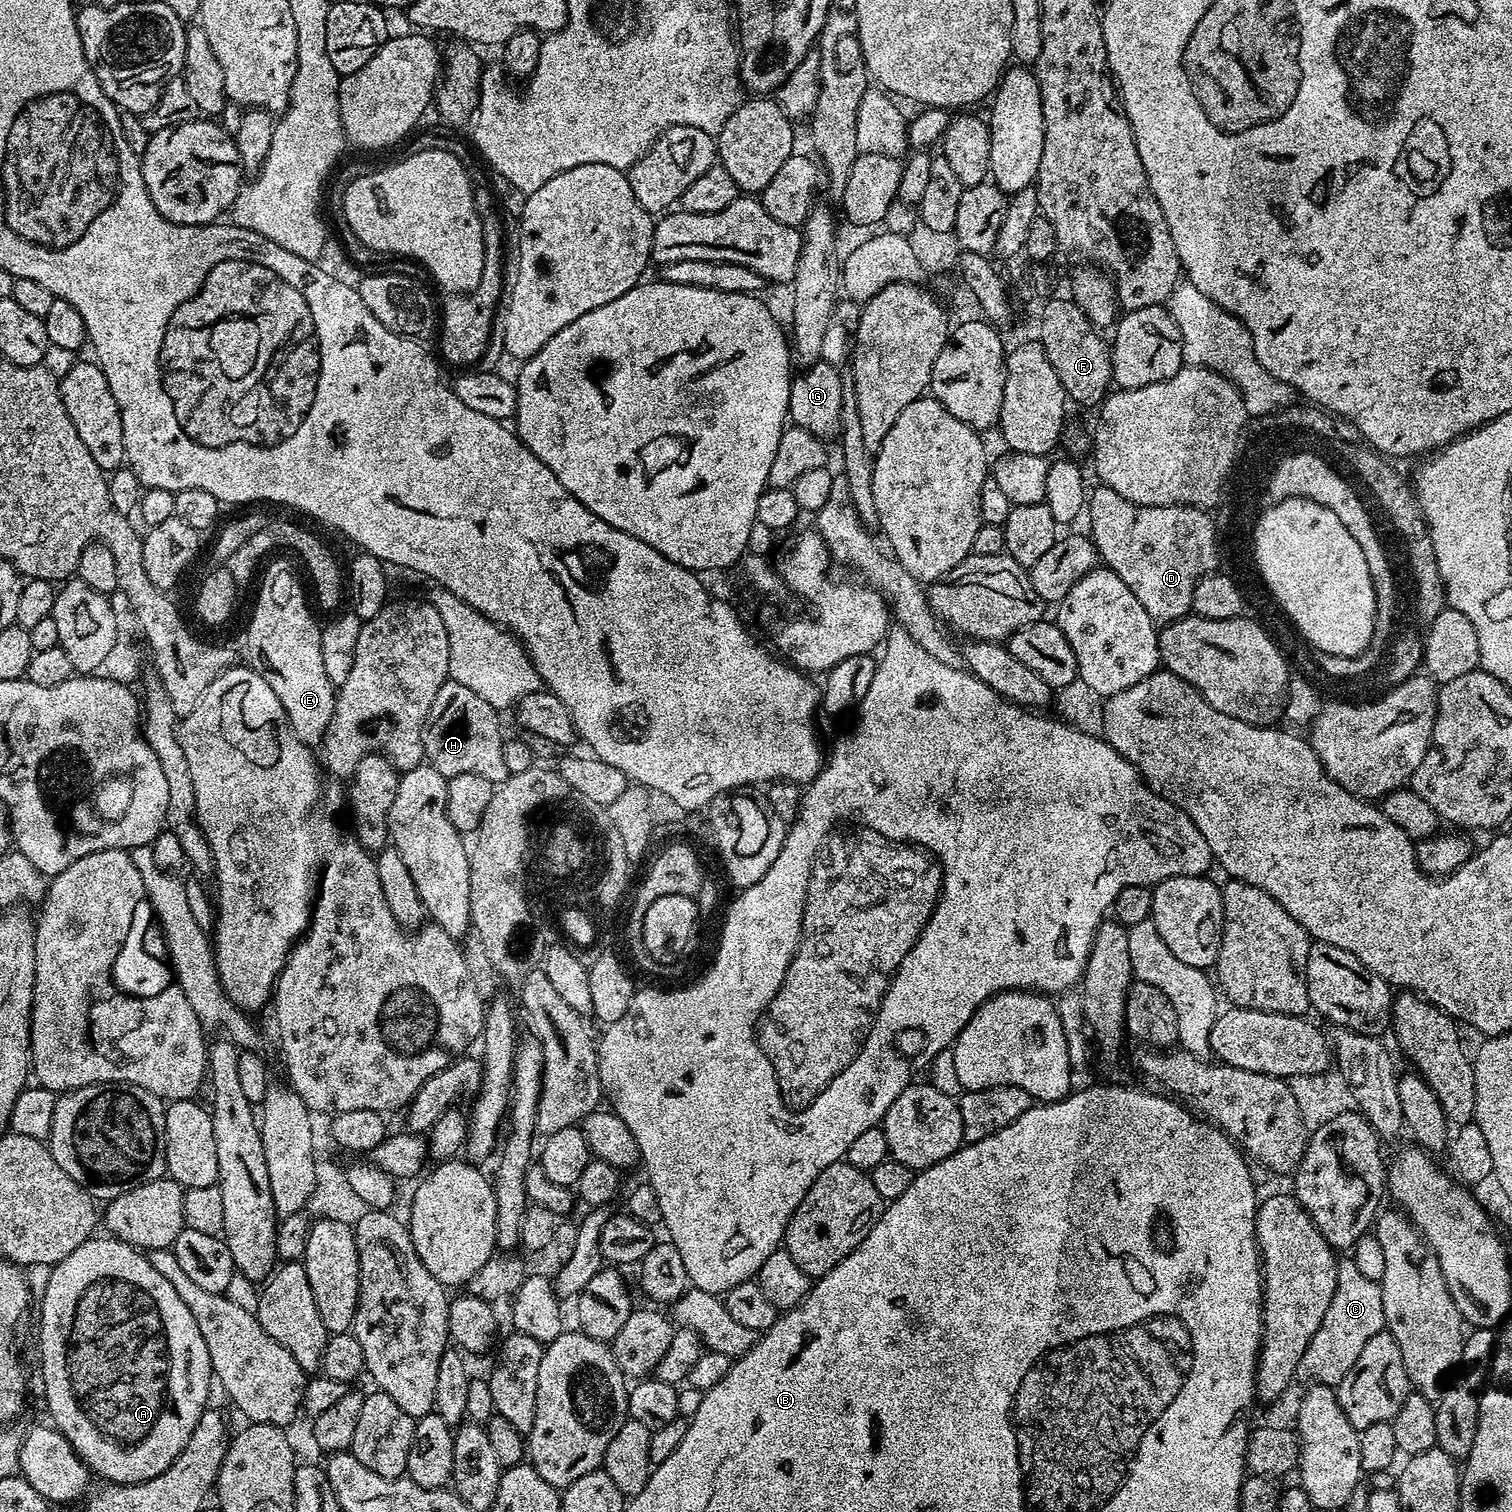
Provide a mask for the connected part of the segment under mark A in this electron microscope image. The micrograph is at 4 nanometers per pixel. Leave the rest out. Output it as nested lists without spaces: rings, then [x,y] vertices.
[[[107,1238],[88,1240],[74,1254],[62,1258],[62,1262],[51,1265],[49,1282],[42,1293],[44,1302],[40,1306],[40,1376],[44,1379],[44,1400],[48,1403],[48,1412],[52,1415],[51,1423],[63,1434],[70,1446],[74,1446],[76,1455],[87,1466],[89,1473],[101,1476],[101,1481],[110,1484],[141,1484],[150,1478],[158,1478],[182,1454],[186,1442],[190,1442],[190,1434],[194,1434],[194,1426],[198,1426],[198,1418],[209,1407],[208,1391],[214,1388],[212,1363],[206,1350],[206,1342],[202,1342],[202,1330],[198,1330],[198,1322],[194,1322],[194,1314],[186,1310],[186,1302],[178,1298],[174,1286],[154,1270],[154,1266],[143,1251],[137,1250],[121,1240]]]

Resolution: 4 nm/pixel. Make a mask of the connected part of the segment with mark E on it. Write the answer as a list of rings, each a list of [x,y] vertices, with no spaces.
[[[275,560],[263,569],[259,581],[260,593],[248,620],[247,663],[259,676],[266,678],[266,686],[278,694],[278,702],[282,702],[282,710],[286,710],[286,718],[292,724],[294,734],[298,734],[303,744],[316,746],[323,741],[330,718],[334,718],[338,688],[330,682],[330,678],[326,678],[320,641],[321,625],[316,624],[308,609],[304,588],[290,561]]]

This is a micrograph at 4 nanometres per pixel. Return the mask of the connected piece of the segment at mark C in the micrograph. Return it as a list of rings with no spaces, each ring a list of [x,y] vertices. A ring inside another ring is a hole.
[[[1350,1258],[1341,1259],[1337,1263],[1334,1297],[1331,1299],[1329,1309],[1326,1310],[1322,1326],[1318,1328],[1302,1356],[1297,1377],[1325,1387],[1336,1387],[1358,1360],[1358,1355],[1361,1354],[1366,1342],[1384,1329],[1379,1283],[1363,1277]]]

